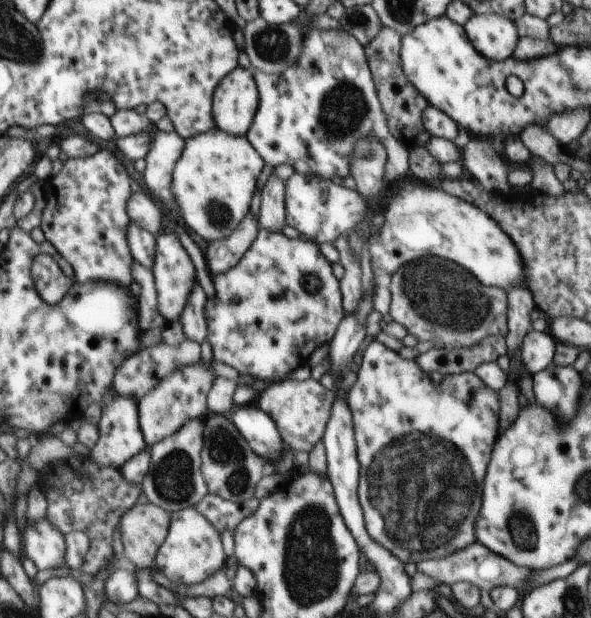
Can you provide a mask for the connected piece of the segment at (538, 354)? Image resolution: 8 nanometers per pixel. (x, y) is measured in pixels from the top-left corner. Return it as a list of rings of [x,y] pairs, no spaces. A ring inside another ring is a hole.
[[[532,329],[522,343],[522,362],[529,373],[536,374],[552,363],[557,341],[548,330]]]

